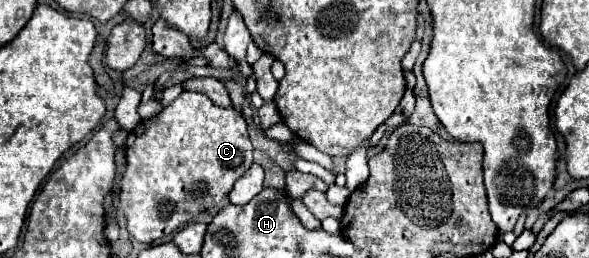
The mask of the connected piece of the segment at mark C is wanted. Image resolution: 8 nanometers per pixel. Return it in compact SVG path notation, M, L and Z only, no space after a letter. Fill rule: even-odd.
M182 92L154 118L142 120L126 140L126 170L120 180L120 204L126 214L128 234L138 242L166 238L188 224L200 212L218 204L234 182L252 166L252 142L244 116L234 108L216 106L202 92Z

